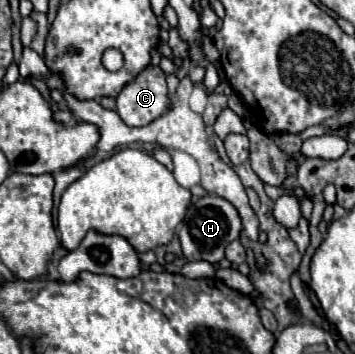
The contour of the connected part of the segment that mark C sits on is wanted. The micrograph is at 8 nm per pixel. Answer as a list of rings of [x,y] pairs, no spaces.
[[[161,67],[143,69],[117,97],[117,113],[131,127],[143,127],[169,107],[165,73]]]

